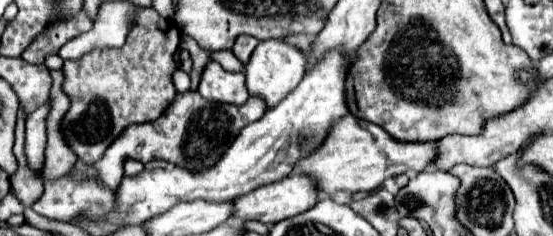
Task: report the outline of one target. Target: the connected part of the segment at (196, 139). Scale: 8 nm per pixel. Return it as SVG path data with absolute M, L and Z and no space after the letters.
M179 92L175 96L175 102L167 108L167 114L163 114L163 118L157 118L149 124L129 126L127 130L123 130L123 134L107 148L107 154L93 166L99 170L101 180L113 190L119 186L123 176L123 164L129 158L139 160L143 164L151 160L165 160L191 172L203 172L219 162L219 158L237 138L243 126L259 120L263 114L265 106L263 102L259 102L259 98L249 98L243 106L231 106L209 102L199 92Z

